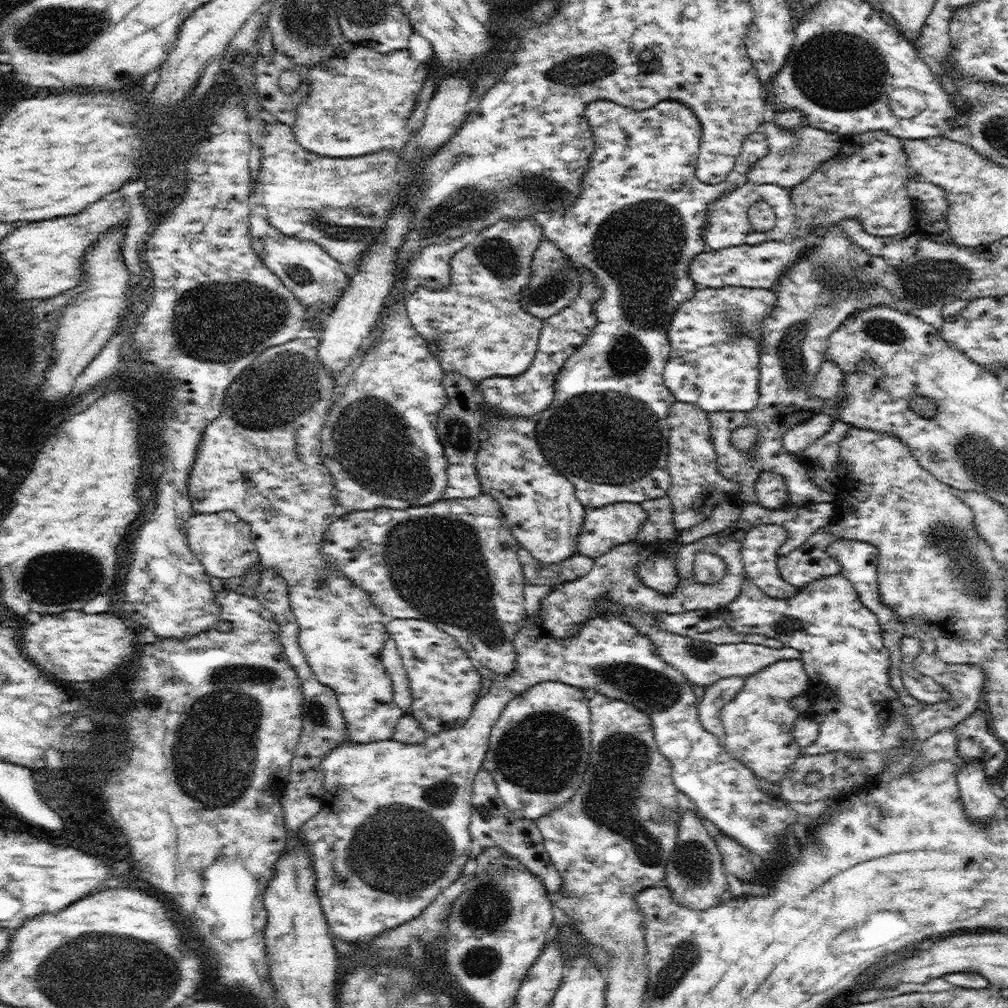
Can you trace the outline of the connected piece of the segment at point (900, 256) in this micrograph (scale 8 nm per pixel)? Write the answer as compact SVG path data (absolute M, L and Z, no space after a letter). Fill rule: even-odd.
M915 214L911 228L907 228L907 232L903 232L901 236L865 234L861 224L855 218L845 218L837 222L837 228L841 234L847 234L847 238L855 242L859 248L867 250L873 256L883 256L891 266L897 266L901 260L907 260L917 252L919 240L951 242L951 236L947 230L947 218L927 224L927 222L921 222L919 216L925 216L925 214Z

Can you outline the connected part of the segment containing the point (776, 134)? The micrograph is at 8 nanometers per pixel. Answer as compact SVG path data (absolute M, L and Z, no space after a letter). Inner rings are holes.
M769 118L759 126L759 132L765 134L769 142L769 152L763 160L759 160L747 174L747 182L755 184L777 184L783 188L795 188L803 180L807 180L823 162L829 162L831 158L837 158L837 152L841 150L841 136L829 134L823 130L815 130L809 126L803 126L799 130L779 130Z

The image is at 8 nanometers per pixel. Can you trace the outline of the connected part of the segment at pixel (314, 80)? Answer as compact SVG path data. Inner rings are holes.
M353 46L347 54L309 68L309 94L295 108L291 132L301 148L323 158L371 156L383 150L401 154L411 136L407 122L429 70L409 50L381 54L371 48Z

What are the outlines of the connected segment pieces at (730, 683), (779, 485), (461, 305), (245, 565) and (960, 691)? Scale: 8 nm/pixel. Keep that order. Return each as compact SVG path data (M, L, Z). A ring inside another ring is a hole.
M727 676L727 678L719 678L717 682L713 682L703 690L701 702L697 704L699 722L707 732L711 732L719 740L725 738L725 730L719 720L719 708L729 704L743 690L743 684L745 684L745 678Z
M763 472L755 482L757 504L769 510L789 506L789 492L783 484L783 478L777 472Z
M533 216L525 220L501 218L493 226L471 236L469 244L449 258L451 282L445 290L429 290L425 286L419 286L413 294L409 294L403 300L411 326L419 336L423 336L431 356L435 356L435 360L441 362L443 374L459 372L475 386L479 386L481 380L487 380L491 376L519 376L533 364L543 320L529 314L519 304L519 298L521 292L529 286L531 260L541 240L543 226L539 226L533 220Z
M235 512L197 514L185 524L187 542L191 552L201 560L209 578L241 578L251 568L261 568L257 548L251 540L251 526L243 522Z
M891 622L891 624L885 624L881 626L881 640L883 640L883 648L889 650L889 660L891 660L891 670L889 670L889 684L891 688L897 692L899 696L899 702L903 704L903 716L905 720L909 722L909 726L915 730L915 744L921 744L925 740L929 740L933 734L941 732L943 728L951 728L951 726L957 726L959 722L967 720L975 708L977 708L977 702L979 702L979 694L983 692L983 684L985 684L985 674L979 666L975 664L947 664L943 662L941 658L935 656L935 642L931 638L931 634L923 632L921 626L903 626L901 622ZM903 638L915 638L921 642L921 650L917 652L917 656L911 660L913 668L923 674L923 676L929 676L931 680L935 680L937 684L941 684L943 688L947 688L949 692L949 698L945 702L939 702L939 704L921 704L917 702L905 688L903 680L895 680L895 668L899 666L901 662L901 640Z

